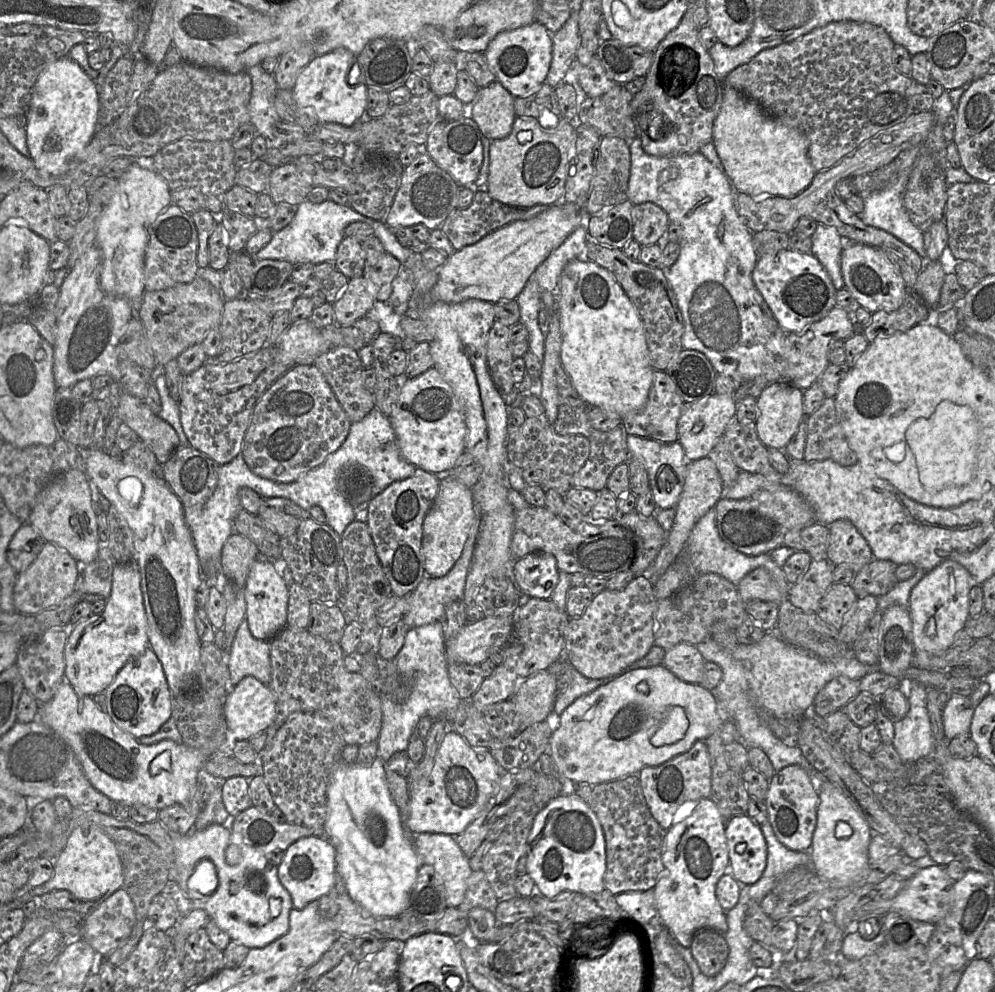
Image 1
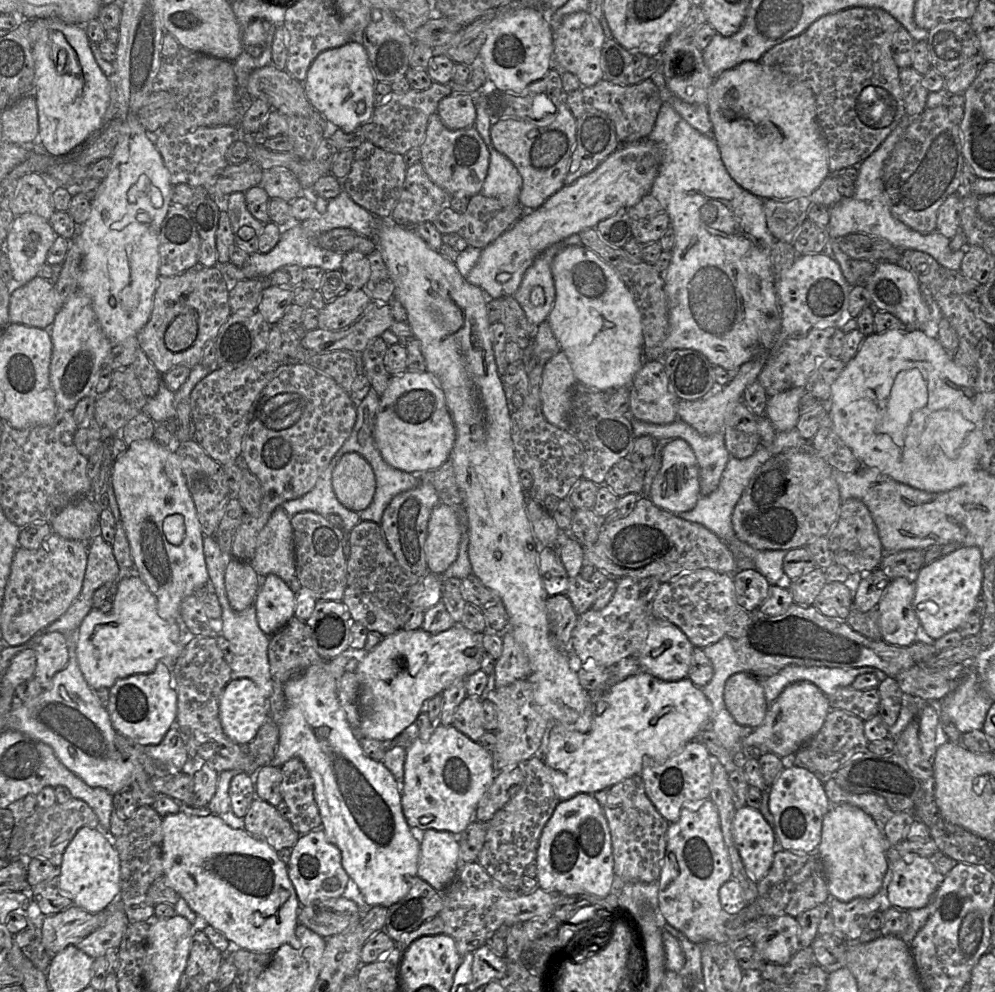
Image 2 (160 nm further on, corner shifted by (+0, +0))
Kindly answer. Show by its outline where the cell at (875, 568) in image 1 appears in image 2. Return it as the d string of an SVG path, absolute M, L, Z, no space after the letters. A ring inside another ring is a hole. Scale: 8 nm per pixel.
M907 549L895 553L885 553L879 567L892 580L903 577L914 583L920 569L925 565L924 551Z

